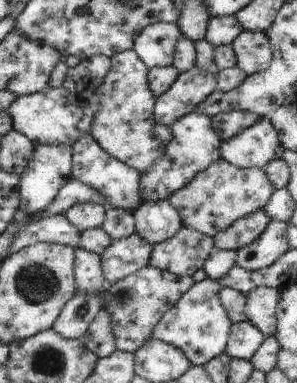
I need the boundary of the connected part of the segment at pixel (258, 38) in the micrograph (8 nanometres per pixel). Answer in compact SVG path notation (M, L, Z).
M243 31L232 46L237 56L237 67L243 70L245 75L256 75L270 69L274 51L269 36L265 33Z

